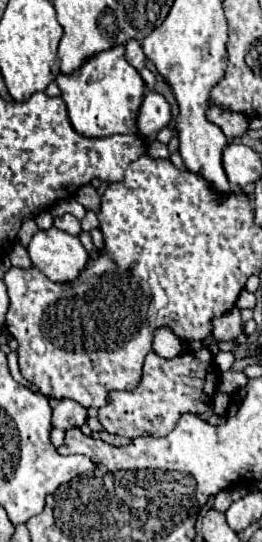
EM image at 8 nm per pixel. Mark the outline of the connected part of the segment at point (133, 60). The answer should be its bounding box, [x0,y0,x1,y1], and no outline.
[125,39,145,71]

